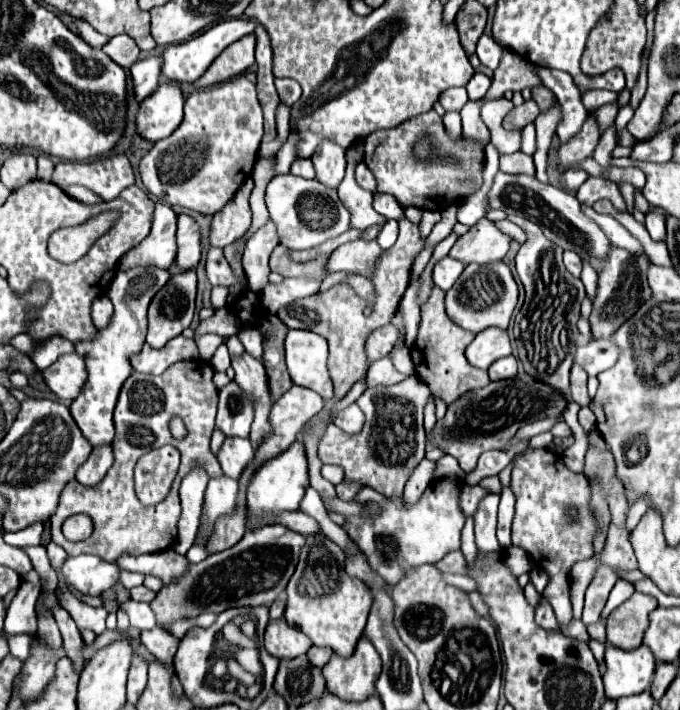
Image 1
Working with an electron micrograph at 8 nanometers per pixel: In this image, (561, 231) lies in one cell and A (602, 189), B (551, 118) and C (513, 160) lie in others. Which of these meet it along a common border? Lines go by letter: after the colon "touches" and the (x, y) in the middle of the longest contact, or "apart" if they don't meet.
A: touches (577, 199)
B: touches (541, 181)
C: touches (516, 174)

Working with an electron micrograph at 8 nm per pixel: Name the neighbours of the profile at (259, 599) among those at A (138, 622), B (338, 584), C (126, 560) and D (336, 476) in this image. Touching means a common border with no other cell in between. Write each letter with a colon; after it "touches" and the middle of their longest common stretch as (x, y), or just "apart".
A: touches (153, 613)
B: touches (295, 566)
C: touches (176, 575)
D: apart

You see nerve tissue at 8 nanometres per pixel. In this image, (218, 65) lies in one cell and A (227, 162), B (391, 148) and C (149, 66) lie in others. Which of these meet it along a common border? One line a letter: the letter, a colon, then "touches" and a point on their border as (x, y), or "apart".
A: touches (219, 82)
B: apart
C: apart

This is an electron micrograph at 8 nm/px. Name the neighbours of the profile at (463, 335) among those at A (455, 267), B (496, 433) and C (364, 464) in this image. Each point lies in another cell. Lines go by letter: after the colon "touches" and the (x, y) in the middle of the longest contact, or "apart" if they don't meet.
A: touches (439, 287)
B: touches (468, 391)
C: touches (425, 385)

